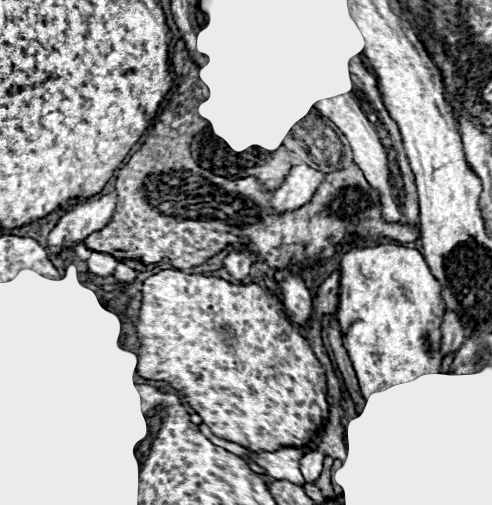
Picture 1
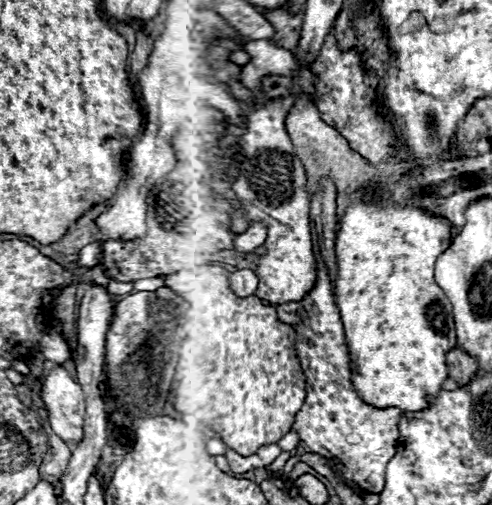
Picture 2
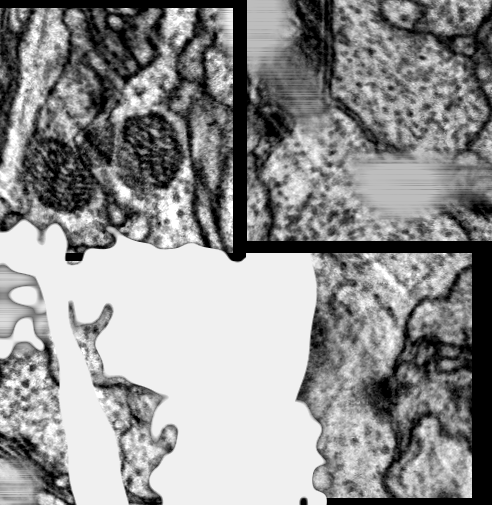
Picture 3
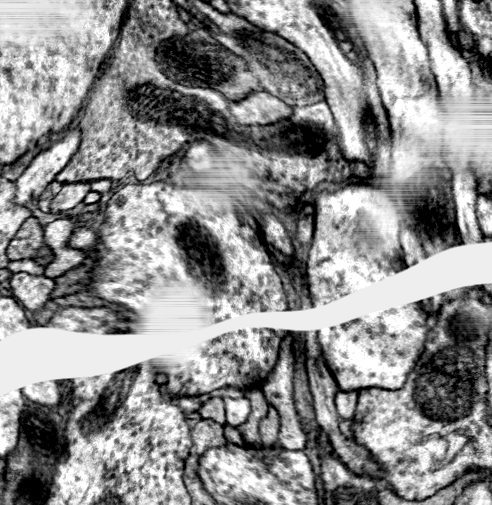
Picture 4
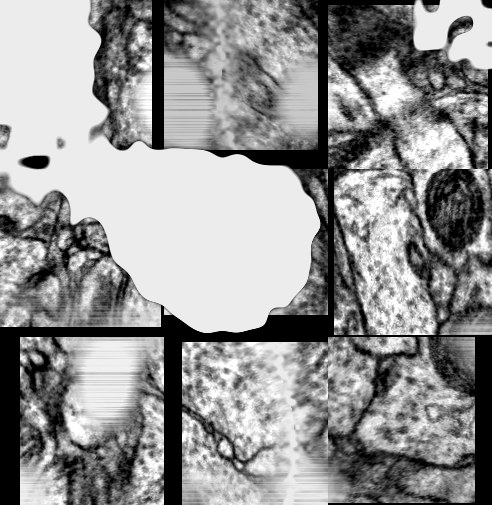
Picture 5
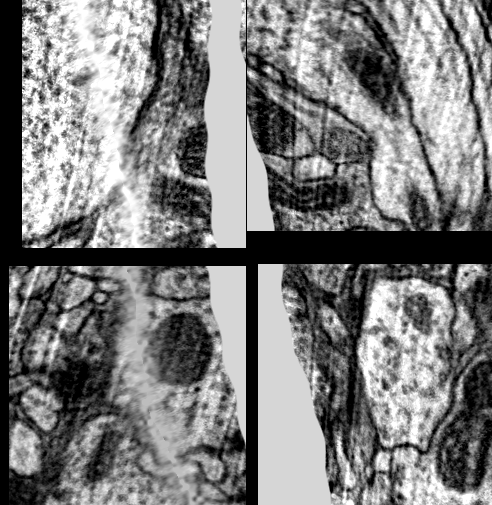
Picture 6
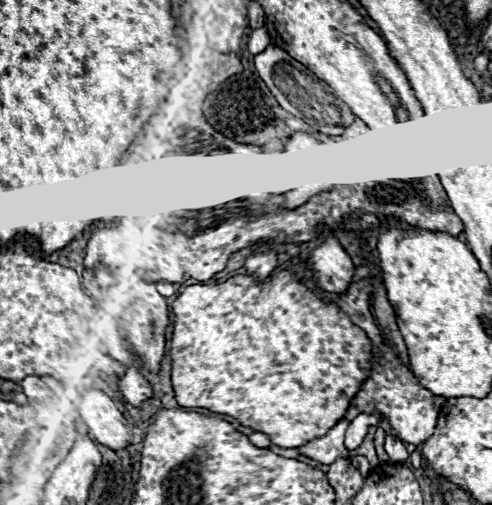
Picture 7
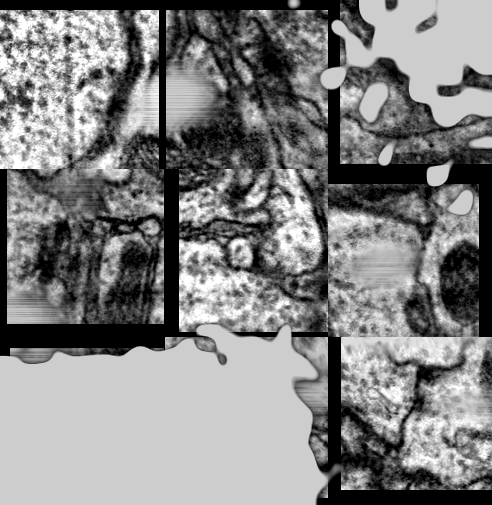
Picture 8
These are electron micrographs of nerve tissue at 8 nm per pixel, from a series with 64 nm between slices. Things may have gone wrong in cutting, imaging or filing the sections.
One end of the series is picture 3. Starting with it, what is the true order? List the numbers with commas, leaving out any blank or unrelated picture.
3, 2, 8, 5, 7, 1, 4, 6

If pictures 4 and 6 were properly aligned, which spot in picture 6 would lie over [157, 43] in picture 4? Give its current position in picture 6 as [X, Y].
[176, 130]

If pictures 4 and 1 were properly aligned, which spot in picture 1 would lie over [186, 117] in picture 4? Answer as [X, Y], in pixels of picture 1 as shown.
[228, 211]

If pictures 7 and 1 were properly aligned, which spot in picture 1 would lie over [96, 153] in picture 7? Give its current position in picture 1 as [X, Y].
[84, 168]

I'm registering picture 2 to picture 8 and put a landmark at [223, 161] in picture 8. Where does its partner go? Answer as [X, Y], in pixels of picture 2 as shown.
[240, 186]

